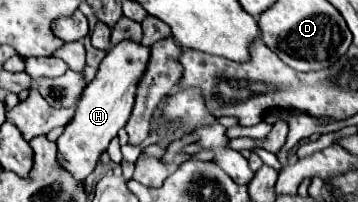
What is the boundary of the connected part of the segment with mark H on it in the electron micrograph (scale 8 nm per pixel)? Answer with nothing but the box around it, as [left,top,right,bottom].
[56,40,148,184]

